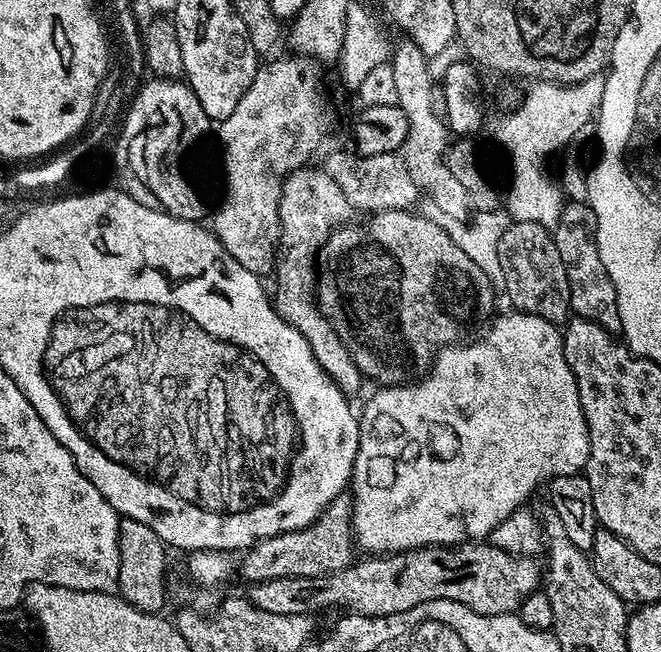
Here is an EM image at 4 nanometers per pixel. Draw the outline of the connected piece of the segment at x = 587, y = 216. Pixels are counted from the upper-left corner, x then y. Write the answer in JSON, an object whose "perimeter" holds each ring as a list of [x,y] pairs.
{"perimeter":[[[586,202],[580,204],[565,203],[560,209],[560,217],[554,229],[558,251],[562,254],[563,265],[569,279],[569,306],[581,320],[589,320],[602,326],[613,334],[622,333],[622,318],[618,314],[618,294],[596,245],[596,215]]]}

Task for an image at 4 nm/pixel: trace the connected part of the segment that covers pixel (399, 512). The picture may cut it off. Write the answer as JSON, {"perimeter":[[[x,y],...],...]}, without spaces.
{"perimeter":[[[508,310],[505,316],[500,316],[488,328],[488,333],[481,340],[476,340],[473,344],[460,344],[461,342],[453,342],[440,349],[436,353],[436,359],[432,362],[432,367],[427,373],[415,382],[406,384],[394,384],[391,386],[381,387],[380,392],[376,392],[364,404],[364,413],[359,413],[360,422],[360,440],[358,444],[358,454],[356,461],[352,467],[352,479],[350,481],[350,493],[355,501],[353,506],[352,533],[355,536],[355,543],[365,548],[368,554],[387,554],[390,552],[409,552],[412,548],[431,548],[433,546],[455,546],[465,542],[476,542],[481,538],[491,537],[492,531],[498,526],[498,522],[506,522],[506,518],[510,518],[510,514],[514,514],[520,508],[525,507],[529,503],[528,495],[535,490],[536,487],[547,485],[553,476],[574,476],[581,470],[587,469],[588,455],[590,454],[590,438],[588,437],[588,427],[586,426],[586,418],[584,417],[584,407],[578,398],[578,382],[576,375],[572,372],[572,367],[566,362],[566,354],[564,353],[564,338],[561,329],[543,316],[535,316],[532,313],[526,313],[517,310]]]}

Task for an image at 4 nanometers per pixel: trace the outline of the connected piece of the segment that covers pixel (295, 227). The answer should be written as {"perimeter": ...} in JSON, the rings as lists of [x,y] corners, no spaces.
{"perimeter":[[[301,166],[289,172],[284,177],[284,185],[280,187],[280,238],[278,259],[274,264],[274,307],[287,324],[294,326],[298,334],[306,338],[320,371],[326,373],[345,394],[353,394],[360,388],[362,373],[352,361],[343,335],[333,326],[318,303],[316,272],[318,276],[318,253],[322,248],[322,238],[349,223],[353,219],[354,209],[346,194],[342,194],[338,182],[334,182],[334,178],[330,178],[323,167],[308,167]]]}

